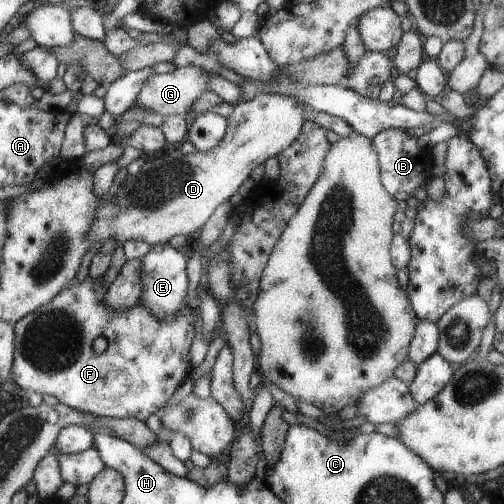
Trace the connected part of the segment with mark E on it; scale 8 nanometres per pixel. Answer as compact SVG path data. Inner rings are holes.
M168 243L151 245L151 250L141 257L138 273L141 283L139 302L150 310L158 319L178 317L185 309L185 290L187 290L187 274L185 274L185 258L181 252Z

